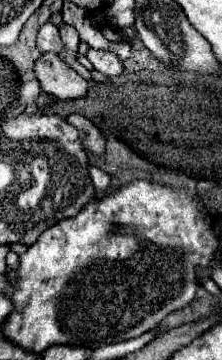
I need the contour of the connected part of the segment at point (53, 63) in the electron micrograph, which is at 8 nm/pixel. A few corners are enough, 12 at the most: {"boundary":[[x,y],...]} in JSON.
{"boundary":[[59,54],[35,60],[41,90],[59,100],[83,98],[89,90]]}

